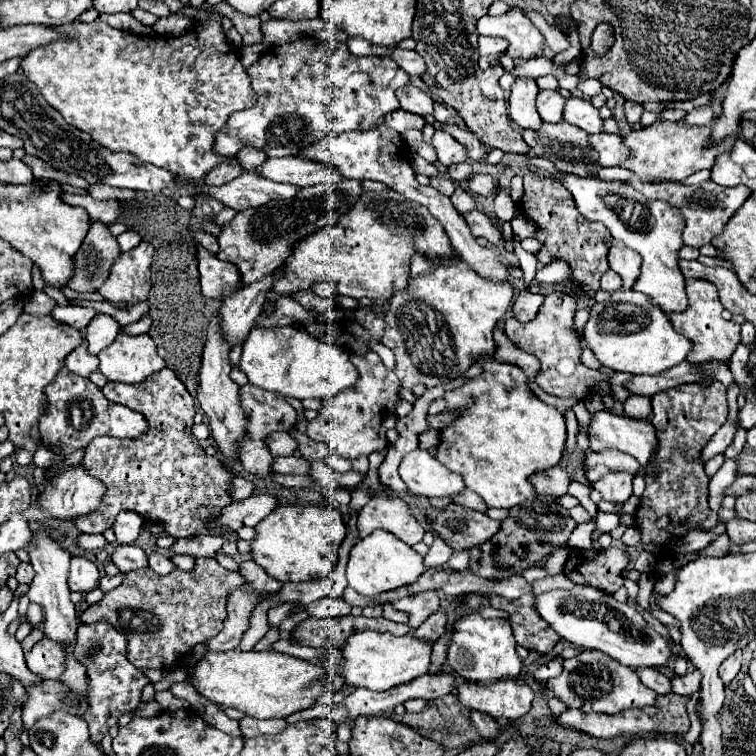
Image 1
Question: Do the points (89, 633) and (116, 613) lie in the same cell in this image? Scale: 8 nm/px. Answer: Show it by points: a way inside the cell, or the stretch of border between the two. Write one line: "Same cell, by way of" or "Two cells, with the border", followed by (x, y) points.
Two cells, with the border (80, 623), (94, 624), (106, 622), (111, 624), (113, 628), (116, 628), (117, 632), (120, 632), (127, 639), (127, 658), (135, 668)

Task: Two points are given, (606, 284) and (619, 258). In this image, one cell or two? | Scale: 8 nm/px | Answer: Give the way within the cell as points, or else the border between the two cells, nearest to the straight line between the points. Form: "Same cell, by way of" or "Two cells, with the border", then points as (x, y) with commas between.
Two cells, with the border (608, 269), (613, 269), (613, 272), (616, 272), (619, 276), (621, 276), (622, 289)

